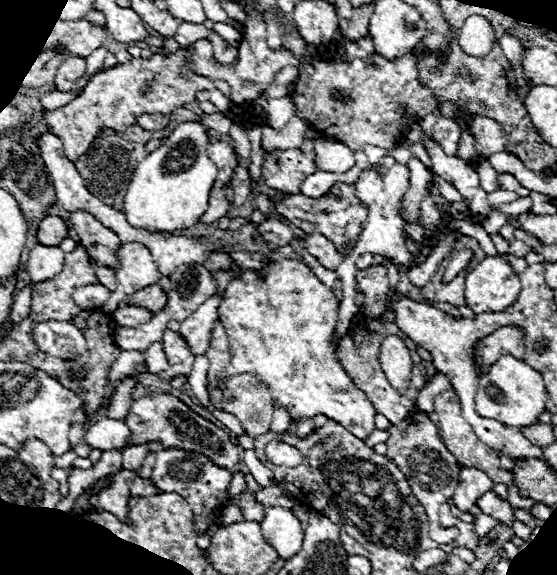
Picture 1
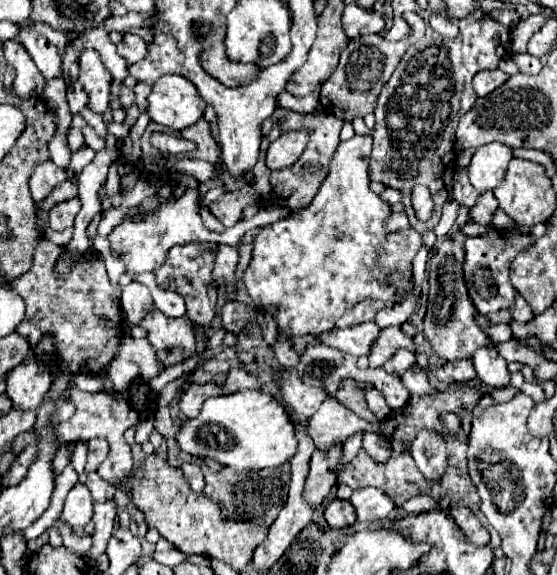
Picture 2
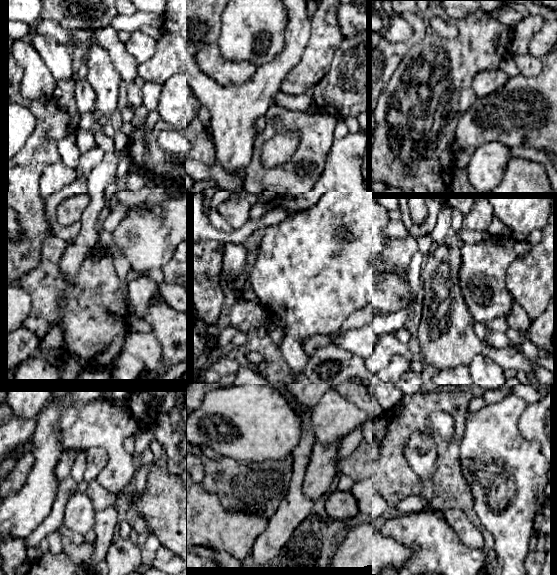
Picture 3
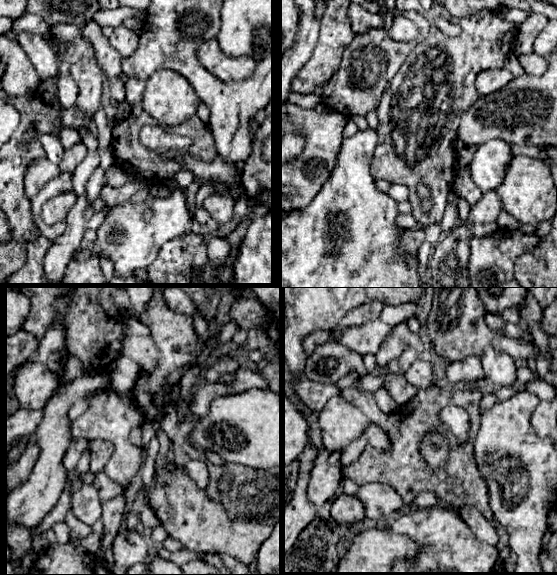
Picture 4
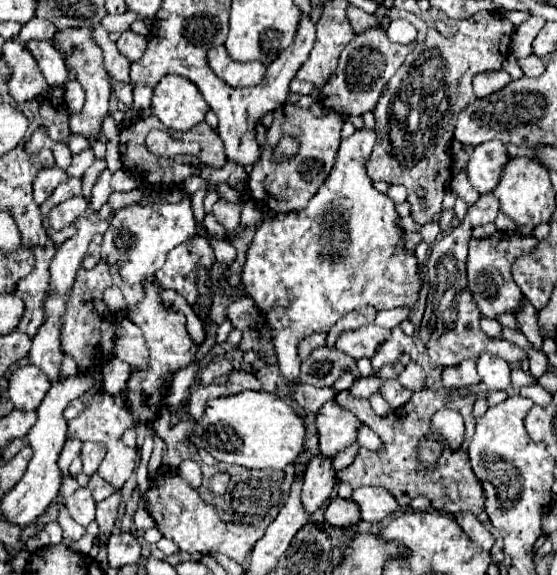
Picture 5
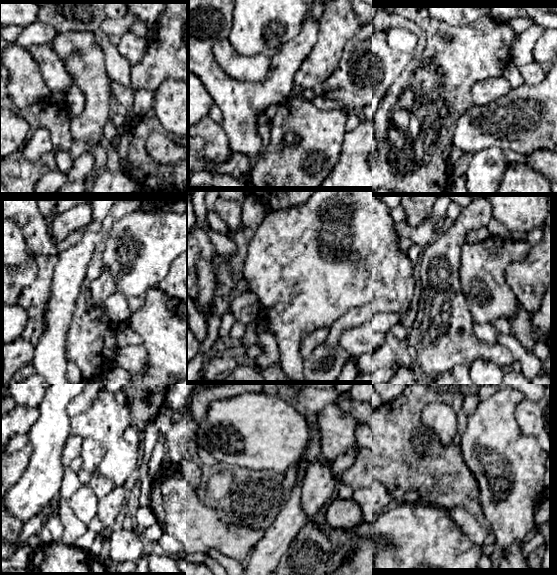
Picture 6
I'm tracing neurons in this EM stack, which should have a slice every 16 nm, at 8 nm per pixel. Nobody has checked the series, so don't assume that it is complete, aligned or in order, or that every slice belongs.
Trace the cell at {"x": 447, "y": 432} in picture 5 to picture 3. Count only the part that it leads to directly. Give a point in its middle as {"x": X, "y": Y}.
{"x": 443, "y": 424}

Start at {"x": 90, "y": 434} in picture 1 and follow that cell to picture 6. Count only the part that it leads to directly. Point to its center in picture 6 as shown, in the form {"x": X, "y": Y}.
{"x": 487, "y": 376}

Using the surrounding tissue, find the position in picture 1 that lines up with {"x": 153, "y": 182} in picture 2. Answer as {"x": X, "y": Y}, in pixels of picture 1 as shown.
{"x": 432, "y": 229}

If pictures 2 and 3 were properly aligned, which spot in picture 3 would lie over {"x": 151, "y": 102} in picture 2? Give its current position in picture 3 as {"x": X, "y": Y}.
{"x": 160, "y": 101}

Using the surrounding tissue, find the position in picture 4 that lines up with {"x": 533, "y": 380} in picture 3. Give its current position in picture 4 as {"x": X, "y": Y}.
{"x": 544, "y": 369}

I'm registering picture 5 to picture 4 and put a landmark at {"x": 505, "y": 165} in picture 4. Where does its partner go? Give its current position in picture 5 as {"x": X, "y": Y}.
{"x": 502, "y": 166}

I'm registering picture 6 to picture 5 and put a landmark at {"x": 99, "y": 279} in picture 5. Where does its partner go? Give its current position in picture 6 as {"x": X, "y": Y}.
{"x": 103, "y": 288}

